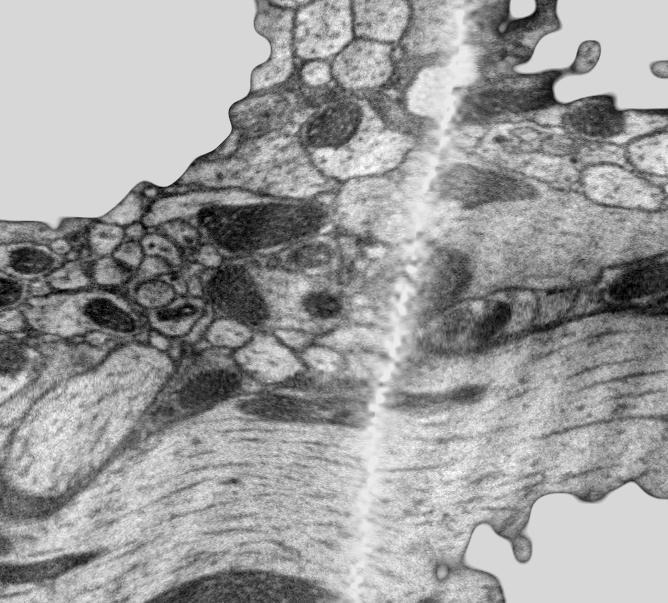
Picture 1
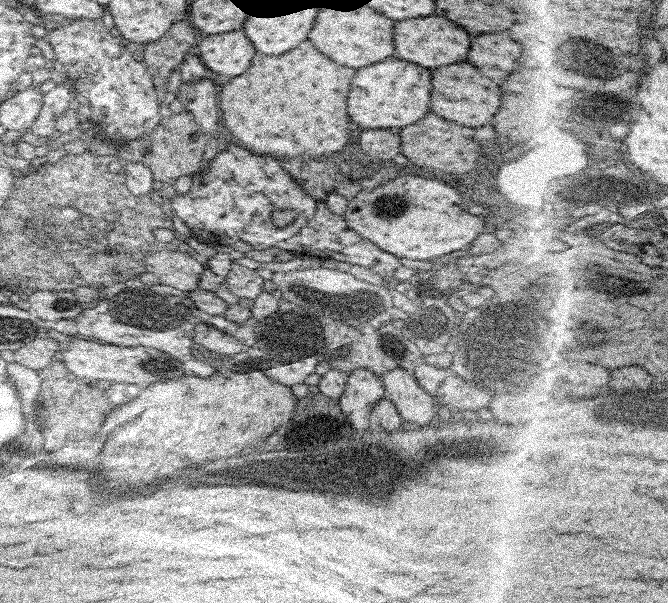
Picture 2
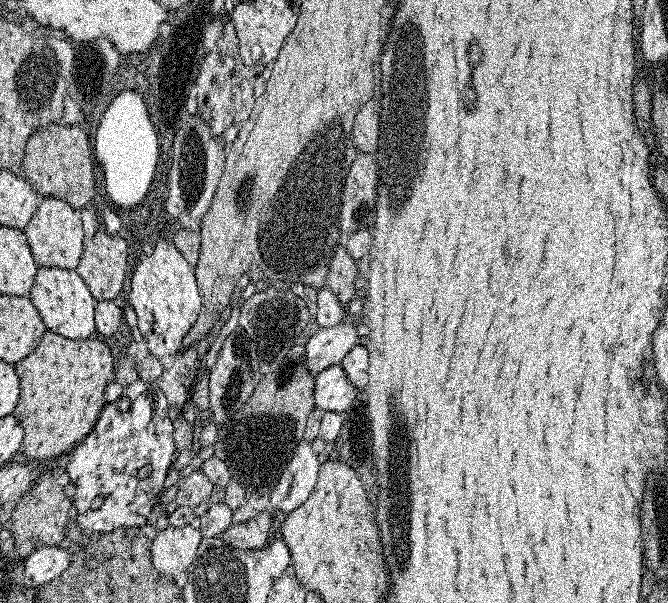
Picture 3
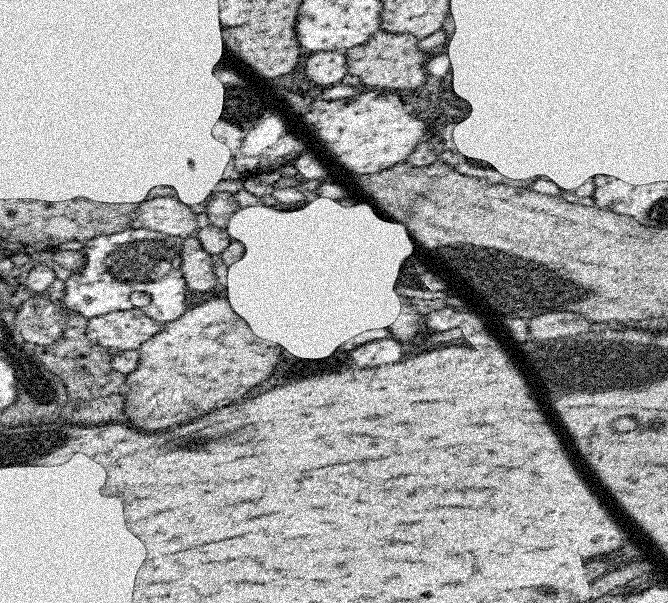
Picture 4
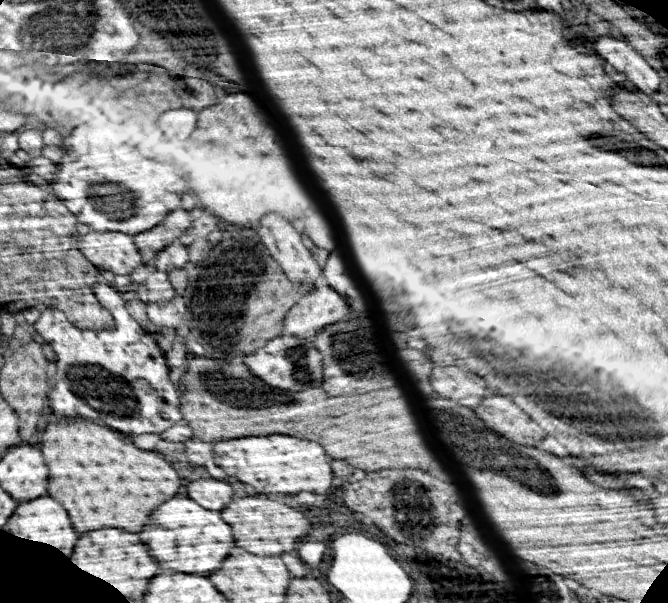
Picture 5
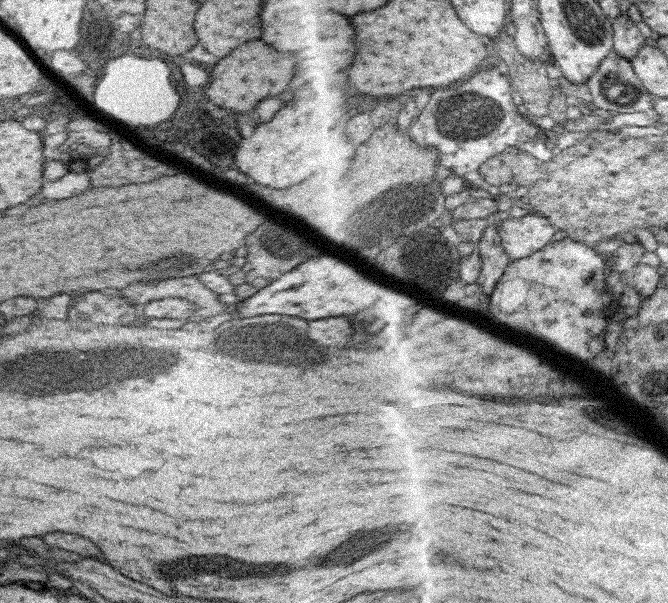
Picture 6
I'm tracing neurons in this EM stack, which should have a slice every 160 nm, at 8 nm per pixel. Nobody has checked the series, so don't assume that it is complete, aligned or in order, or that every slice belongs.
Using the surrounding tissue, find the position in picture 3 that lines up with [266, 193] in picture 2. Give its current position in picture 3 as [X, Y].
[127, 428]

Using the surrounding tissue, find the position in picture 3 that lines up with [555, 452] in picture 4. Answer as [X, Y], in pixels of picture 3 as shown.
[524, 190]

